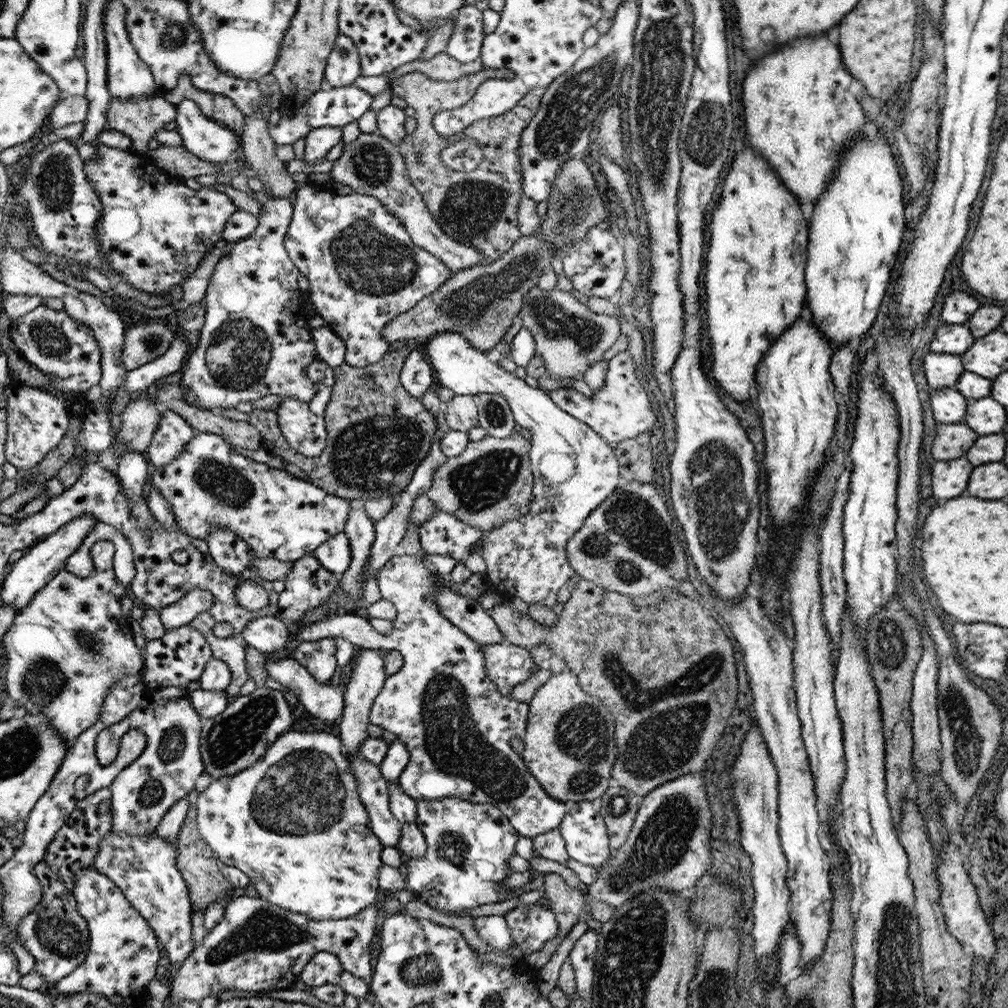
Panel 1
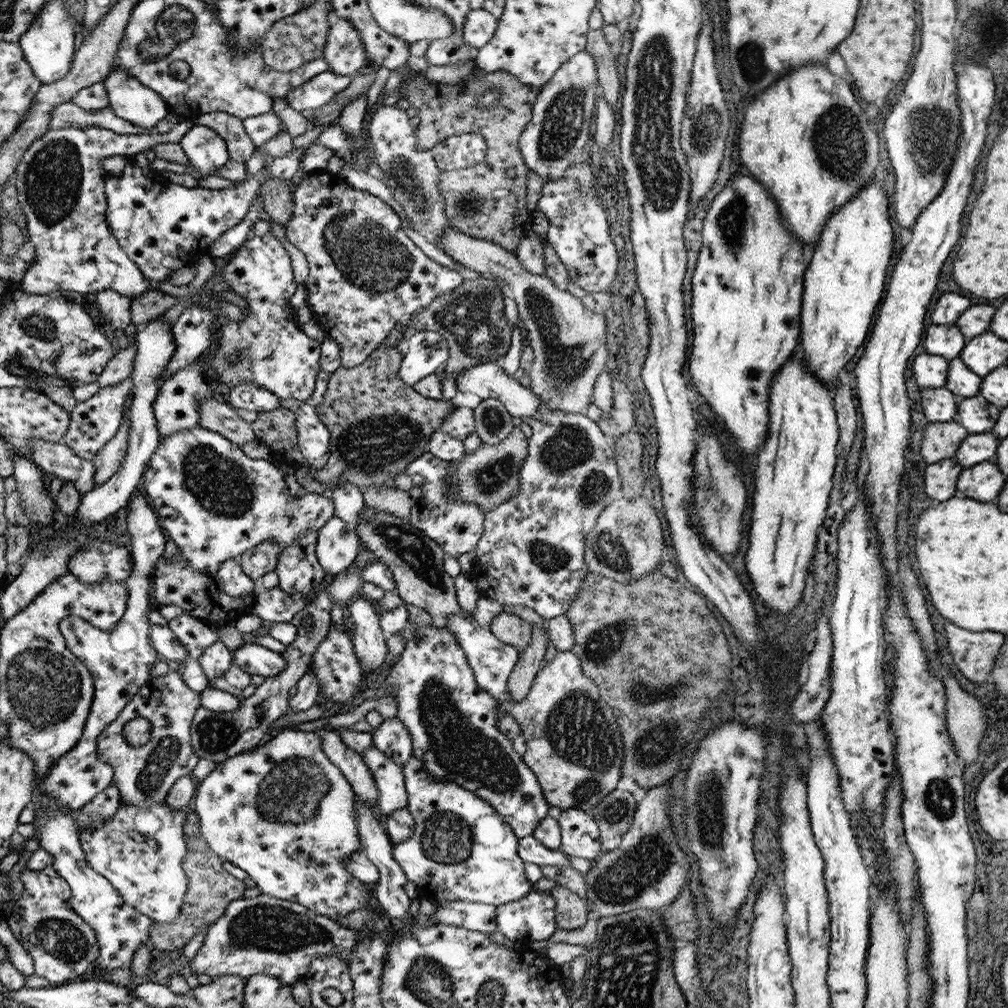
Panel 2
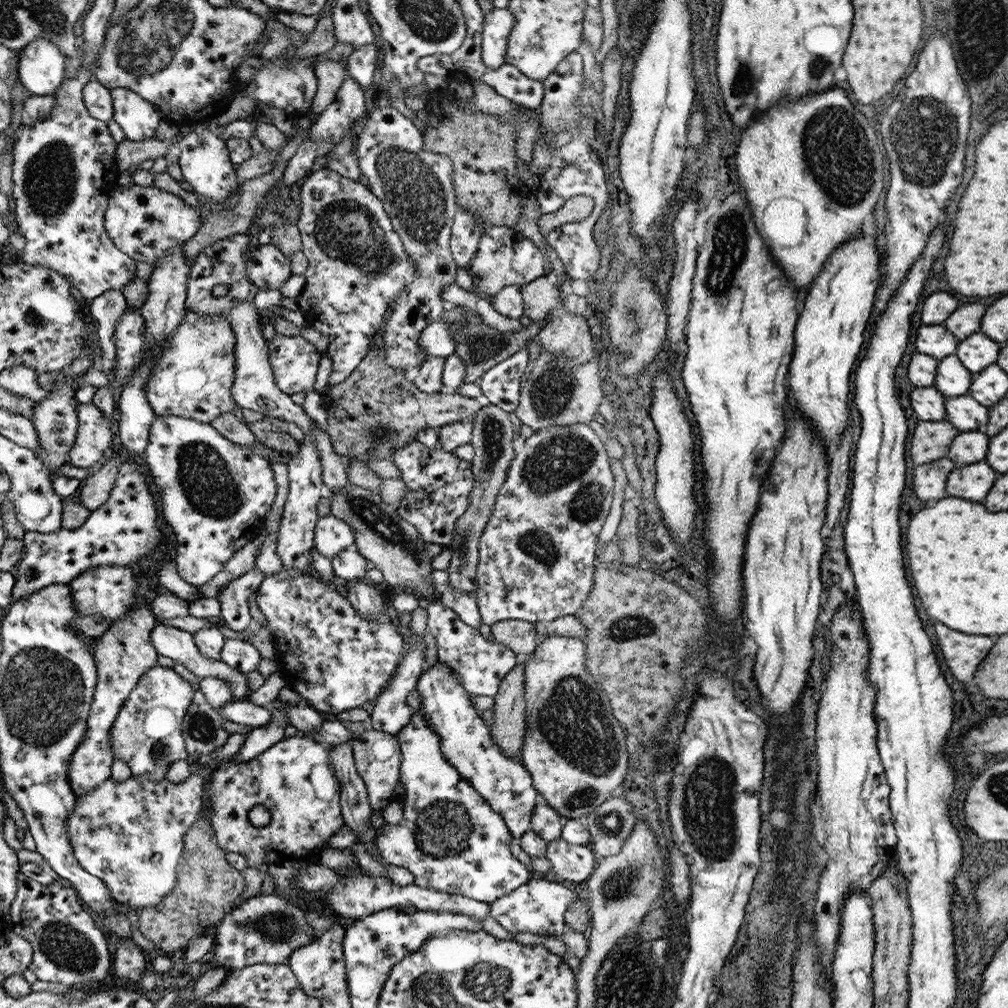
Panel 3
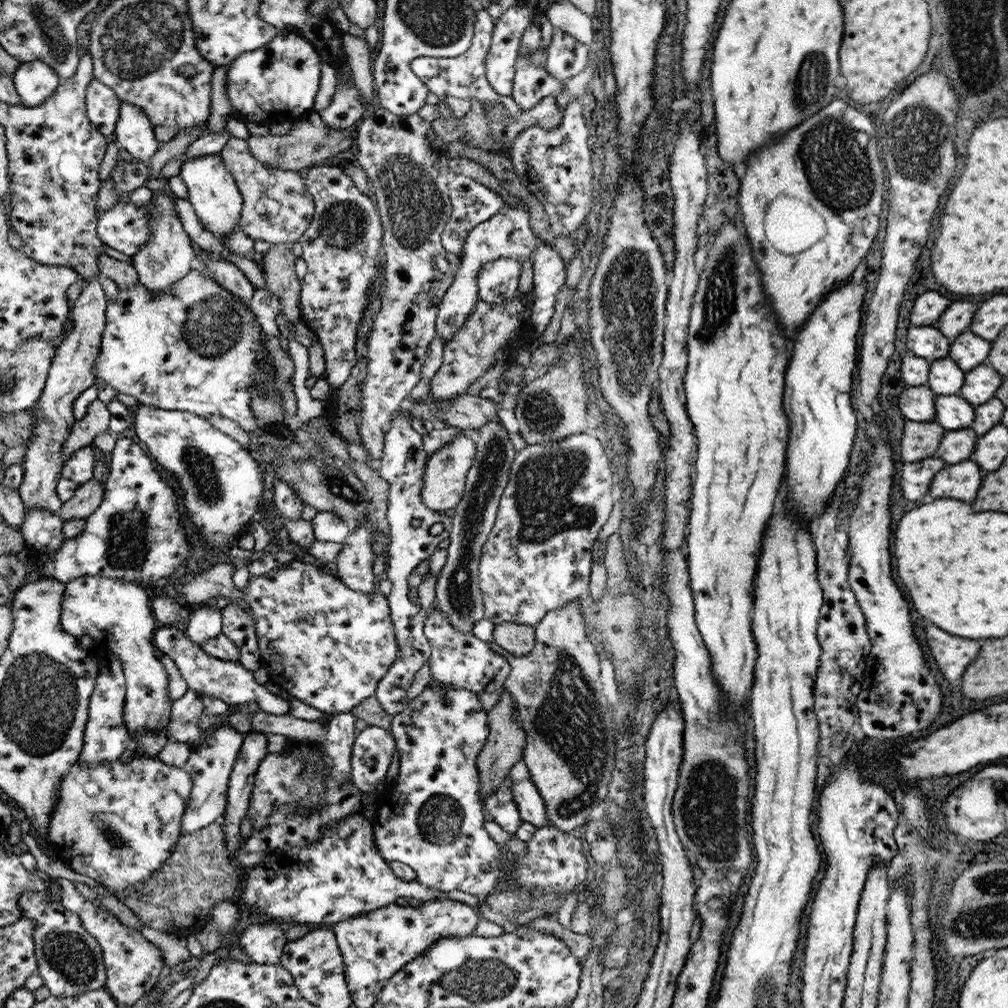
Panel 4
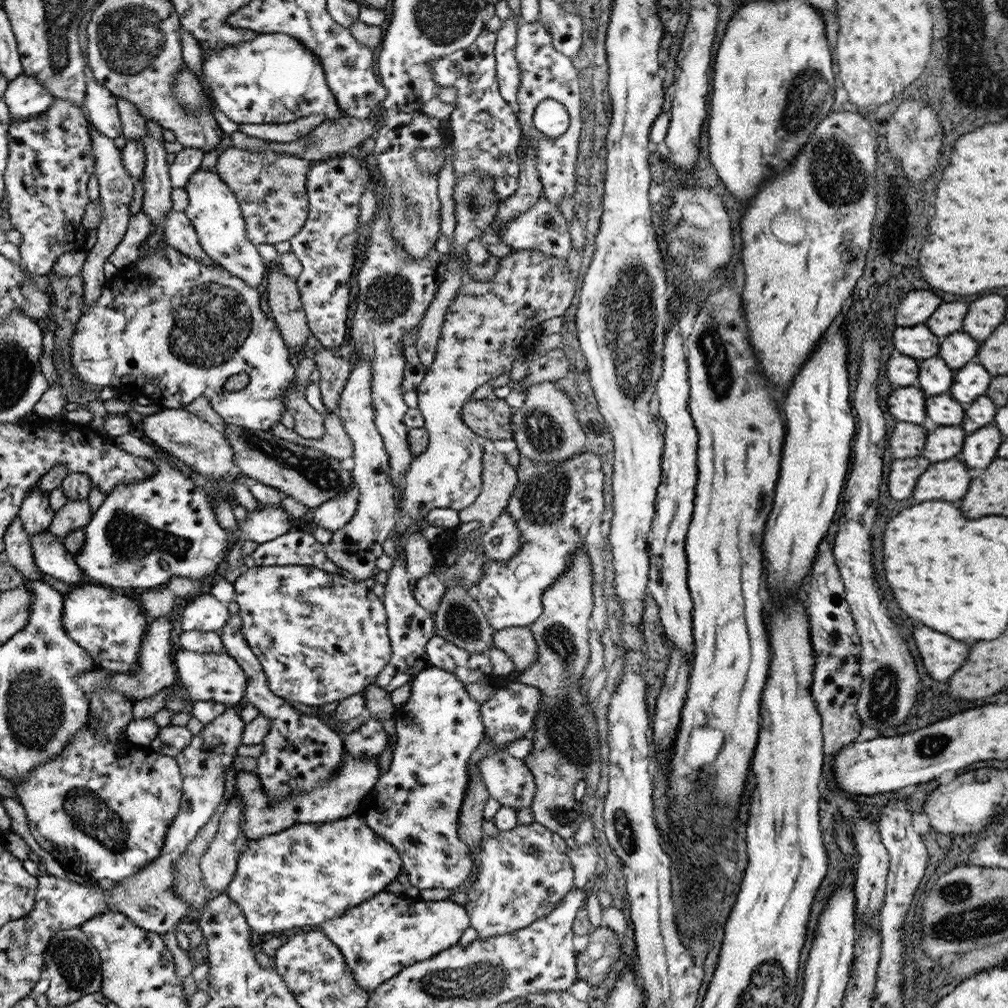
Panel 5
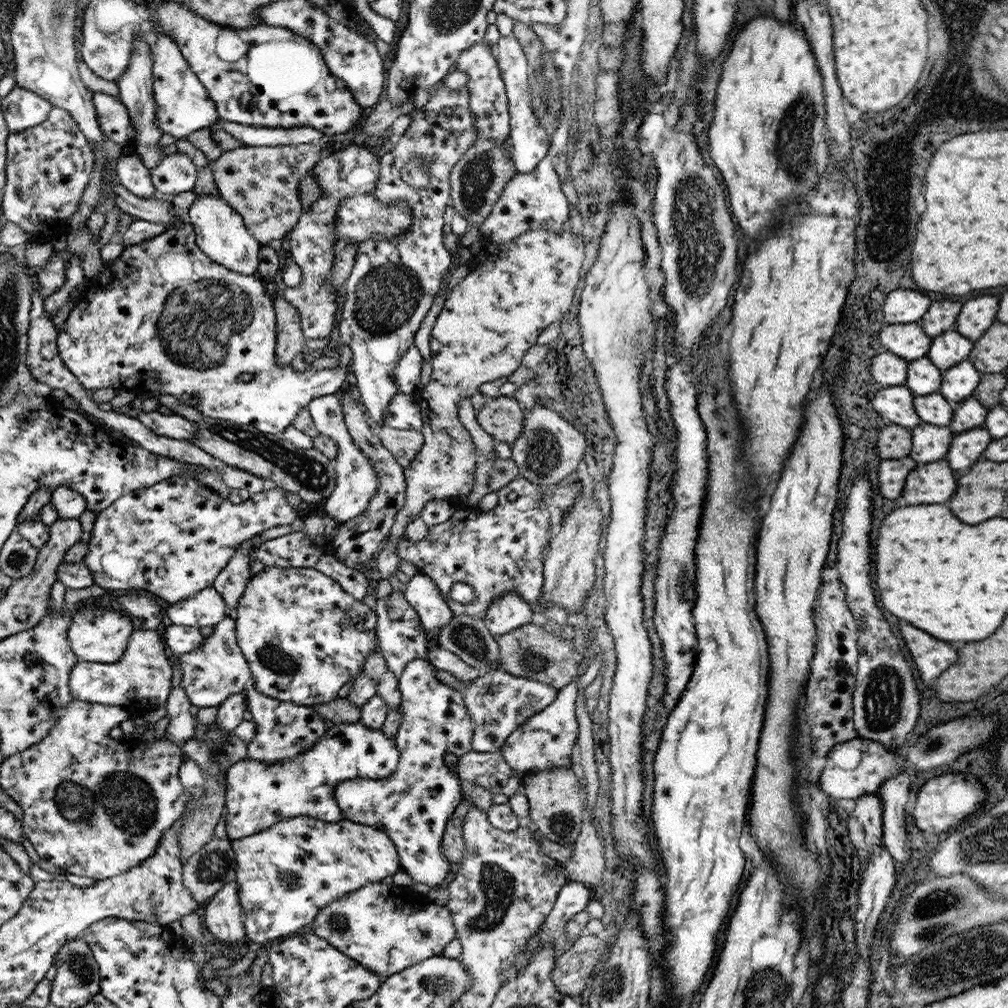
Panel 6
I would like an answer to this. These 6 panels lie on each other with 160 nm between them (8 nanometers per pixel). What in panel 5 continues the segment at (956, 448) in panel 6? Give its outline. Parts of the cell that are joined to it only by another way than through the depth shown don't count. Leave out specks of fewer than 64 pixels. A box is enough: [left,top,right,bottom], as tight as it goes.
[957,424,1004,469]

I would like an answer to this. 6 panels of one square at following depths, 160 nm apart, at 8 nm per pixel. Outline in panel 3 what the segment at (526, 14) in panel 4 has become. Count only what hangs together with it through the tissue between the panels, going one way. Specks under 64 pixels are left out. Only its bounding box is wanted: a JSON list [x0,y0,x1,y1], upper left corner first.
[482,8,514,69]

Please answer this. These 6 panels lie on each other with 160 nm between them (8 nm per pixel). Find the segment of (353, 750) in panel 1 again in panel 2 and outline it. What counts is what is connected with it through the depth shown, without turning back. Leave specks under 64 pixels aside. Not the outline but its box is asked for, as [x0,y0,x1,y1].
[350,596,388,674]

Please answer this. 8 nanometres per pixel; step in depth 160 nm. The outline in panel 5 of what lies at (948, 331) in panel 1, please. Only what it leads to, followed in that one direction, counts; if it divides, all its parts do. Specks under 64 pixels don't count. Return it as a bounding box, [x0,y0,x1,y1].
[893,324,941,361]

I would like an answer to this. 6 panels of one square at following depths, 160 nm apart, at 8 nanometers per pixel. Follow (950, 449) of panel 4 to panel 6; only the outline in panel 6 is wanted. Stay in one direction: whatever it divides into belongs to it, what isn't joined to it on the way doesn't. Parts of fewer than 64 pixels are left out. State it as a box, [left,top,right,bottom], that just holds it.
[909,423,954,464]

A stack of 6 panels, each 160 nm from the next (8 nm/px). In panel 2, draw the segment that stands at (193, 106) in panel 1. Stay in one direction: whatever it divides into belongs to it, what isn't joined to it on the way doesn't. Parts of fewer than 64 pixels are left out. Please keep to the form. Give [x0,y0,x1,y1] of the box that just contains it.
[179,124,229,177]

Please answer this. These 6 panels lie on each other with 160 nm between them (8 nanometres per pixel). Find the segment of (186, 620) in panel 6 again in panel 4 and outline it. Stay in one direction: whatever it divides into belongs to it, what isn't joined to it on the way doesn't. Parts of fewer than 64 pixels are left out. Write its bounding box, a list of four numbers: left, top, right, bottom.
[186,604,224,644]

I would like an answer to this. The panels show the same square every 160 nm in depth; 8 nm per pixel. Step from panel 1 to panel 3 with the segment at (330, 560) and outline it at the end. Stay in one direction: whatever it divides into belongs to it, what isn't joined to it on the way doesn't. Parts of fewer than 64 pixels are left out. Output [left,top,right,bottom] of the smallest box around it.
[314,514,356,559]

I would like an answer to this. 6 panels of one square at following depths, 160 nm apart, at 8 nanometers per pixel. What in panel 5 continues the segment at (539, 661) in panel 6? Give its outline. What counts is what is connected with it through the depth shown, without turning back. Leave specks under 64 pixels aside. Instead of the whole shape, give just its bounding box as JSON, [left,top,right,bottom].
[493,626,540,671]

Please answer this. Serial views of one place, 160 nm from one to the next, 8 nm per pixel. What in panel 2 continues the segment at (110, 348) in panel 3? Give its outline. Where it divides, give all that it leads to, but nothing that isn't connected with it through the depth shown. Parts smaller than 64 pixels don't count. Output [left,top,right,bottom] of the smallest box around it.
[96,290,131,330]

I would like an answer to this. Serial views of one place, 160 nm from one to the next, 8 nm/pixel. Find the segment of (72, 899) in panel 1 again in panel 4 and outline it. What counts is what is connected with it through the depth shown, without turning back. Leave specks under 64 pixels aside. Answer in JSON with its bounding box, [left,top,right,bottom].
[20,891,106,996]

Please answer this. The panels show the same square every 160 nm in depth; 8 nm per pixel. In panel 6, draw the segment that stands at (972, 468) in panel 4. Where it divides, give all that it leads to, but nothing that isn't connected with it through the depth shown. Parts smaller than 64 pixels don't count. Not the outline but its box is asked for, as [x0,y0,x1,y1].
[902,460,956,504]

